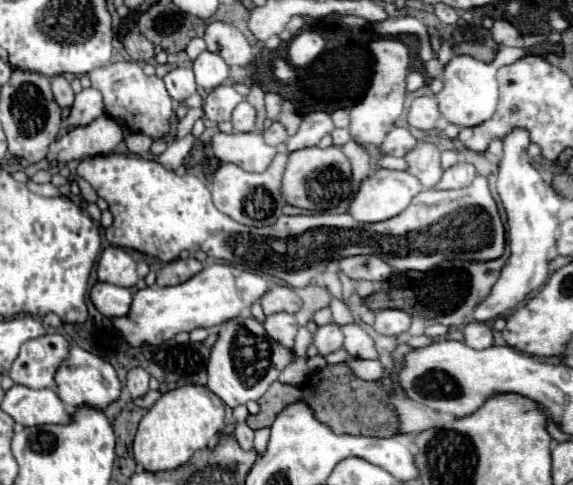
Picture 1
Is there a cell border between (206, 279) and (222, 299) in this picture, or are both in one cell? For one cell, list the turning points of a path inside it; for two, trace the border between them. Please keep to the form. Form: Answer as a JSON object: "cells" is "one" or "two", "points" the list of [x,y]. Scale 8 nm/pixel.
{"cells":"one","points":[[207,294]]}

